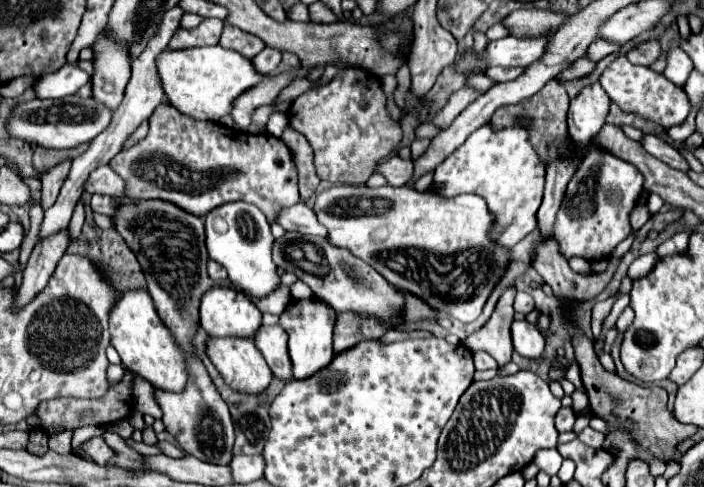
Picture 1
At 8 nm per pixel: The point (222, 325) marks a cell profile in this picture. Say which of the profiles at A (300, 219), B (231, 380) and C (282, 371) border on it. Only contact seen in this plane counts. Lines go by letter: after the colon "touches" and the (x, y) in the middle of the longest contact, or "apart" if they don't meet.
A: apart
B: touches (231, 336)
C: touches (257, 331)

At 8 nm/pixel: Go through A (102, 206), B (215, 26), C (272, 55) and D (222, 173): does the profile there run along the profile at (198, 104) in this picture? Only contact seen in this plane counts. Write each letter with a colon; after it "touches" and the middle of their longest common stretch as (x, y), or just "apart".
A: apart
B: touches (192, 47)
C: touches (254, 68)
D: touches (187, 115)

